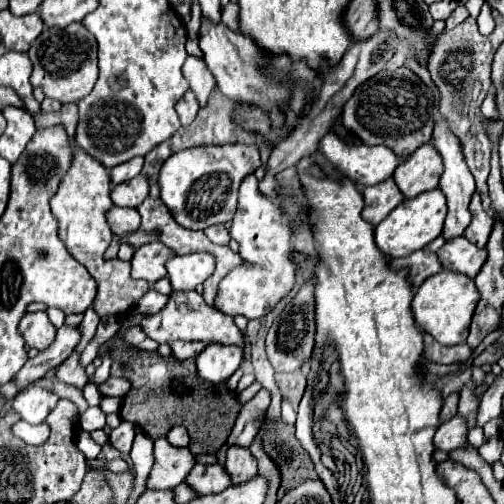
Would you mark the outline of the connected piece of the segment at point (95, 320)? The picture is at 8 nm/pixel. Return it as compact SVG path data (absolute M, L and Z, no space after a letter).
M89 307L89 309L85 311L85 317L83 317L81 325L79 325L81 341L77 343L77 347L75 347L75 351L73 351L73 353L81 353L81 351L89 345L91 337L93 337L93 335L95 335L95 331L97 331L97 325L99 325L99 317L95 317L95 311Z

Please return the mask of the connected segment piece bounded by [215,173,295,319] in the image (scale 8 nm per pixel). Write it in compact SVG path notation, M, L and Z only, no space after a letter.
M255 173L247 175L239 187L239 203L237 203L237 211L235 211L235 217L231 221L231 229L229 229L229 235L231 239L235 239L241 247L239 247L239 255L253 267L239 267L239 269L233 269L229 275L227 275L227 281L223 281L219 285L219 293L217 293L217 301L215 301L215 307L219 307L219 311L227 313L227 315L245 315L247 319L257 319L257 317L263 317L267 315L275 303L287 295L287 291L293 287L293 275L295 275L295 265L291 263L289 259L289 253L291 253L291 229L289 225L285 223L283 215L281 215L281 209L275 201L267 199L261 191L259 191L259 181L255 177Z

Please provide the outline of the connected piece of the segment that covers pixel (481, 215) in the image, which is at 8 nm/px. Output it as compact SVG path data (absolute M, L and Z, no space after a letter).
M479 191L473 193L469 209L471 209L471 223L465 229L465 237L471 243L479 245L479 249L483 249L487 245L487 239L489 239L489 233L491 233L491 227L493 227L493 219L483 211Z

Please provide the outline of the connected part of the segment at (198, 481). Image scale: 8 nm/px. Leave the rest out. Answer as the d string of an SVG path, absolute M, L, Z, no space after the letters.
M197 463L195 469L189 473L187 483L199 493L199 495L215 495L231 487L231 475L223 465L201 465Z

